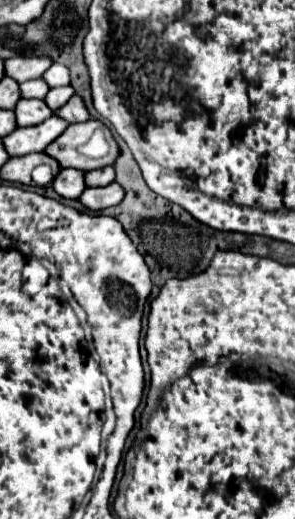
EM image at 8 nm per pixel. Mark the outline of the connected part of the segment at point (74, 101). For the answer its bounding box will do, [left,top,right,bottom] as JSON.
[55,95,89,123]

